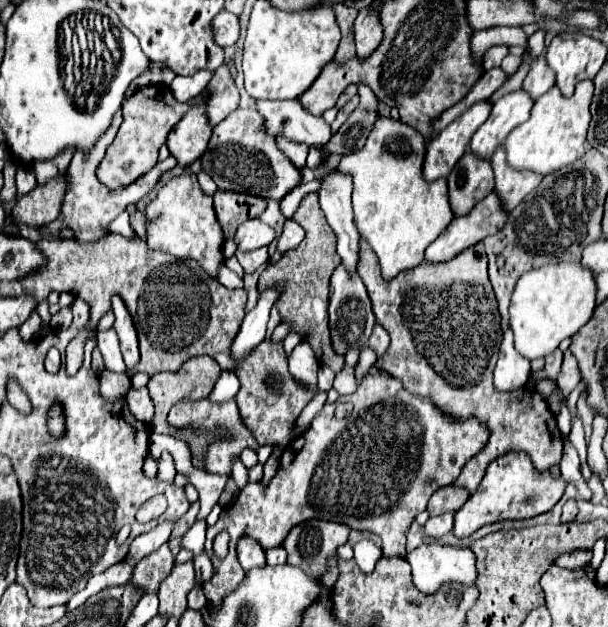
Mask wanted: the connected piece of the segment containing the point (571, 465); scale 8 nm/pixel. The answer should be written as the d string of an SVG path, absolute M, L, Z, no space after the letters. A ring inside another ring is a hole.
M572 443L565 444L560 461L561 476L567 484L575 484L575 488L579 492L579 498L589 500L591 490L587 488L587 482L581 474L580 464L579 455Z

